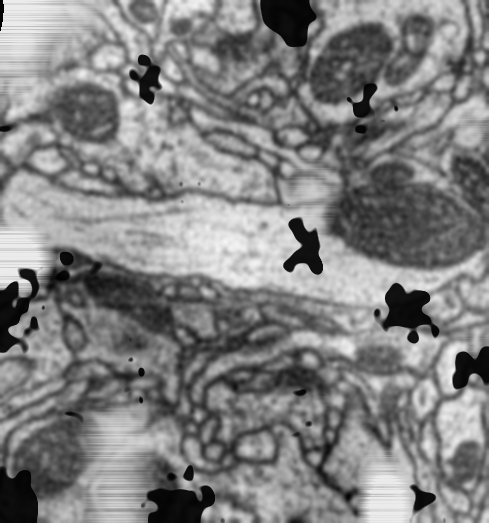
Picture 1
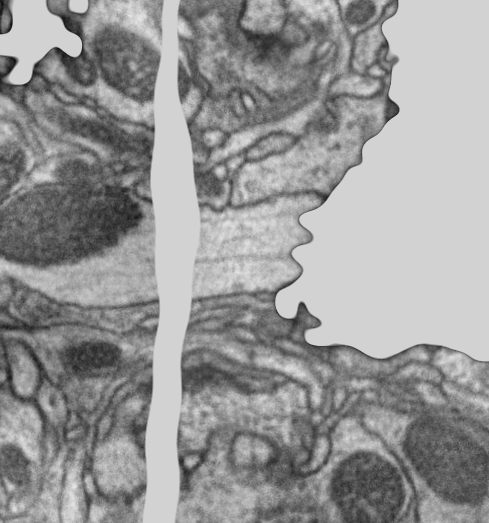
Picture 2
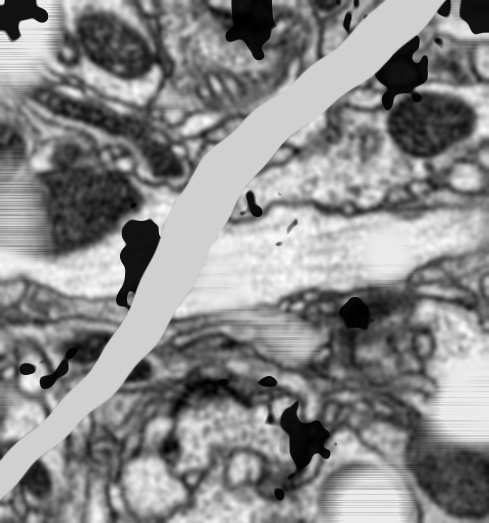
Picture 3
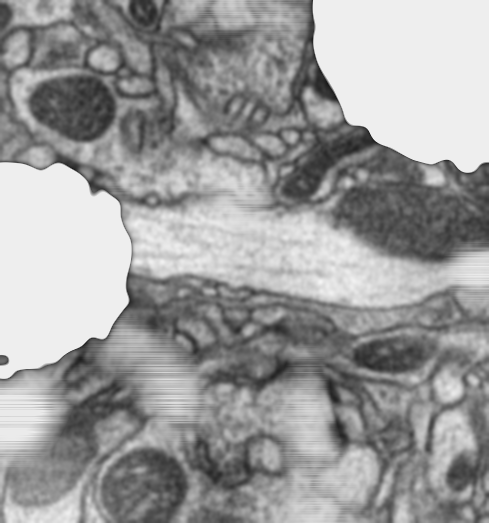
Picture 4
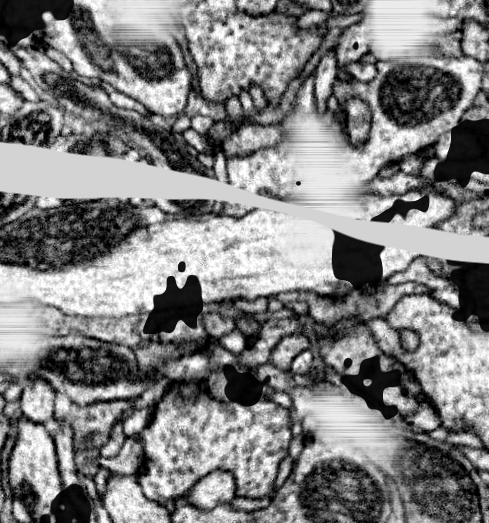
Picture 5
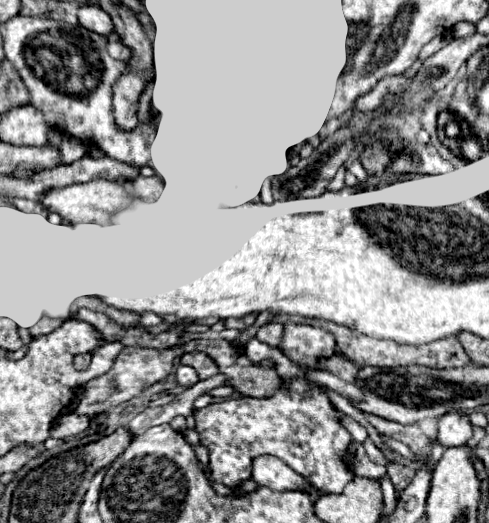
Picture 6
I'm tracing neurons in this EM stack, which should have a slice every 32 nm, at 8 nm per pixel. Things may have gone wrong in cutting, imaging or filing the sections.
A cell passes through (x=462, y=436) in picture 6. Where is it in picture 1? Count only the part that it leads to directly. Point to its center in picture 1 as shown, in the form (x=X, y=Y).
(x=448, y=370)

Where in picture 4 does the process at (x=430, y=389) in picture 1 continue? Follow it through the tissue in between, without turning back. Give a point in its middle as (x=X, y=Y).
(x=421, y=416)

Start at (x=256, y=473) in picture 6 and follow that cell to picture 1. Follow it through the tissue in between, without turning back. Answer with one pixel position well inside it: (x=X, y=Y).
(x=258, y=446)

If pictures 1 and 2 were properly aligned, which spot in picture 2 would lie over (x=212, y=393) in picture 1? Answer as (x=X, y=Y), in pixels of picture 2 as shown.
(x=299, y=395)

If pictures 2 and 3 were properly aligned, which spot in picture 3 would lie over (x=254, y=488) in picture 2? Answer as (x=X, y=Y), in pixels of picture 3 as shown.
(x=249, y=501)

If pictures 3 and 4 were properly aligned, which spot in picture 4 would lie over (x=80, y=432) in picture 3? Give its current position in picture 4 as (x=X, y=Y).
(x=419, y=422)

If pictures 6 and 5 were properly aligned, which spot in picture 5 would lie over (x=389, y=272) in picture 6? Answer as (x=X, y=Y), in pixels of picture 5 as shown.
(x=100, y=264)

